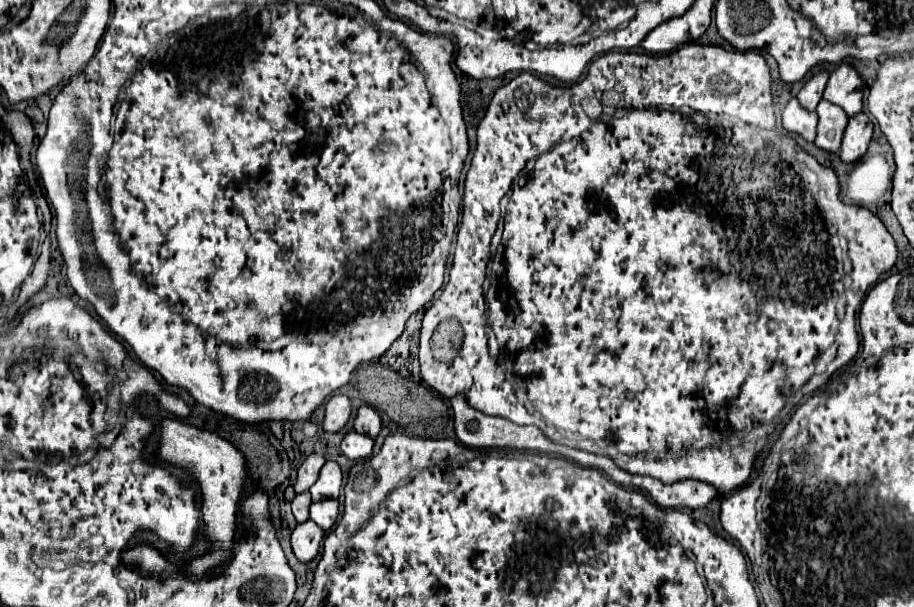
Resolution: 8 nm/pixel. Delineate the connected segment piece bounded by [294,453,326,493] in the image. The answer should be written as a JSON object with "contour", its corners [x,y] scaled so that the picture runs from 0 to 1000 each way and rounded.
{"contour":[[[348,746],[337,750],[337,756],[326,773],[326,792],[322,799],[324,812],[330,812],[330,809],[335,809],[335,806],[339,806],[344,799],[344,792],[346,792],[350,773],[354,769],[354,763],[357,763],[357,756],[352,750],[348,750]]]}

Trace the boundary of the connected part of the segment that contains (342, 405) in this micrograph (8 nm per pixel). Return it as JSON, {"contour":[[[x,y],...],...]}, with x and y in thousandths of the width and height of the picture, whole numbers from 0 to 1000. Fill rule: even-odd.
{"contour":[[[365,651],[359,664],[357,664],[357,687],[354,687],[354,710],[359,713],[368,713],[372,710],[385,680],[385,661],[379,651]]]}

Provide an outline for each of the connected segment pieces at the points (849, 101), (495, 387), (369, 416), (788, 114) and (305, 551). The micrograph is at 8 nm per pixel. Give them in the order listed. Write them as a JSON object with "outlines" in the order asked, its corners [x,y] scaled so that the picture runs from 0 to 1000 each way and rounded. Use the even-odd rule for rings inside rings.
{"outlines":[[[[919,104],[908,120],[902,163],[919,173],[930,193],[943,183],[943,130],[932,104]]],[[[755,71],[729,91],[707,91],[707,87],[685,87],[685,84],[663,87],[646,104],[646,117],[639,127],[639,137],[626,137],[626,140],[604,140],[582,120],[569,120],[565,130],[549,140],[540,153],[538,170],[534,173],[532,189],[523,206],[523,242],[516,259],[516,272],[512,278],[510,305],[508,305],[508,334],[505,334],[508,351],[505,351],[505,371],[499,390],[499,414],[497,414],[499,430],[492,443],[490,470],[486,473],[481,489],[473,499],[473,506],[466,512],[462,529],[460,582],[457,582],[462,624],[488,657],[497,651],[508,651],[519,674],[532,684],[545,684],[567,700],[586,700],[606,730],[615,730],[635,743],[646,743],[652,750],[667,753],[678,773],[687,779],[711,783],[726,796],[740,796],[744,789],[764,789],[781,799],[788,812],[799,812],[821,786],[825,759],[834,746],[845,713],[845,710],[829,710],[829,703],[847,697],[851,690],[864,651],[862,643],[871,644],[882,631],[880,647],[888,651],[915,611],[928,601],[939,582],[941,558],[934,539],[937,509],[943,502],[947,479],[963,460],[965,450],[974,446],[980,433],[980,420],[982,420],[980,400],[972,384],[972,377],[967,374],[967,367],[947,341],[923,336],[918,328],[917,316],[918,300],[914,283],[896,270],[889,257],[883,255],[869,236],[867,226],[858,226],[858,219],[849,213],[847,166],[845,166],[845,124],[838,97],[829,84],[796,84],[788,74]],[[573,143],[575,143],[575,163],[582,163],[580,176],[575,180],[567,176],[565,170],[567,163],[565,153],[569,153],[569,147]],[[720,176],[731,176],[731,180],[755,176],[757,193],[753,193],[751,186],[731,186],[731,180],[720,180]],[[632,180],[635,189],[632,196],[628,196],[630,206],[615,222],[616,232],[606,239],[602,249],[593,252],[584,265],[584,275],[578,285],[571,285],[569,295],[560,305],[562,292],[573,278],[575,265],[586,259],[586,219],[600,216],[600,209],[611,209],[611,183],[632,186]],[[638,189],[644,193],[643,208],[638,208]],[[884,278],[895,288],[896,305],[899,306],[907,329],[908,343],[904,344],[904,354],[917,357],[917,381],[928,394],[932,437],[923,410],[917,404],[917,387],[908,371],[904,371],[897,338],[884,308],[884,298],[880,292],[886,288]],[[558,308],[560,308],[560,321],[551,351],[549,400],[538,433],[540,437],[538,456],[543,460],[538,460],[532,489],[534,496],[532,506],[527,486],[527,463],[536,423],[536,394],[547,364],[545,331],[556,318]],[[930,446],[932,446],[932,473],[926,486],[928,493],[926,522],[919,532],[912,502],[912,479],[915,479],[912,473],[917,460],[926,460]],[[534,545],[538,545],[545,562],[545,575],[540,578],[536,575],[534,565]]],[[[398,667],[392,674],[392,684],[387,690],[387,707],[392,713],[398,713],[398,717],[405,717],[407,723],[416,713],[418,707],[418,694],[416,694],[416,684],[411,680],[411,674]]],[[[871,160],[864,163],[856,183],[856,209],[864,219],[877,222],[882,232],[891,232],[893,203],[895,203],[895,189],[891,183],[884,183],[877,173],[873,173]]],[[[337,855],[333,862],[326,862],[324,871],[319,875],[319,904],[322,904],[322,914],[328,924],[344,921],[348,904],[350,904],[352,885],[354,885],[354,875],[344,858]]]]}

